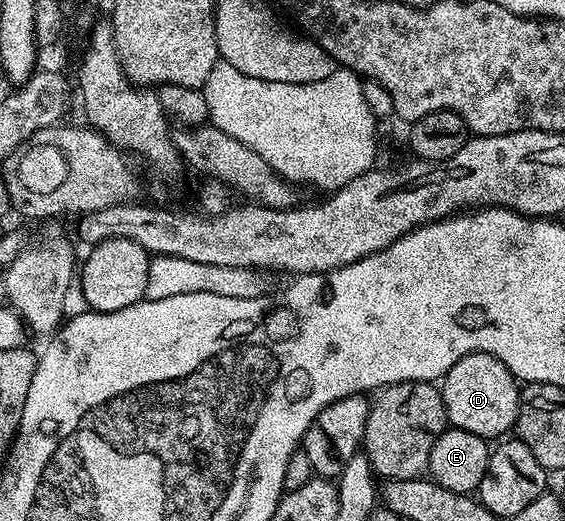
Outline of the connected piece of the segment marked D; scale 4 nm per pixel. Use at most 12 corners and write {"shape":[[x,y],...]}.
{"shape":[[488,353],[441,381],[448,422],[478,437],[514,430],[520,382]]}

